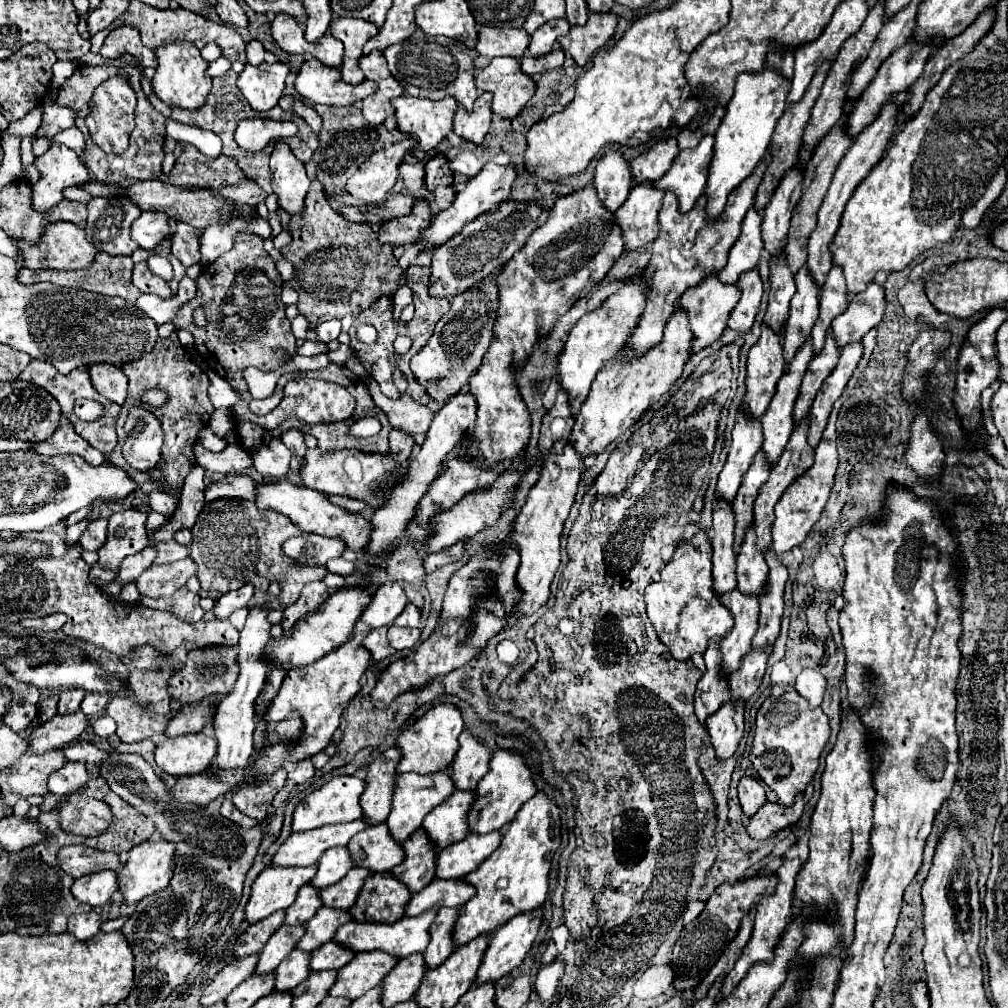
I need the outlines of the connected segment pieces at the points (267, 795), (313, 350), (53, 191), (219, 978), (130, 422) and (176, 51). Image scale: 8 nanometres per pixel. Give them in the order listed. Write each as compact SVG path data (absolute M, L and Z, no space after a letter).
M280 771L272 775L268 783L260 783L260 787L248 787L248 791L236 791L232 795L232 803L244 815L256 821L264 821L266 815L270 813L272 799L284 787L284 783L286 783L286 771Z
M306 341L302 347L298 347L298 355L318 355L318 353L328 353L326 343Z
M54 143L34 163L40 171L40 181L32 185L32 209L40 213L56 207L64 199L66 187L80 187L92 181L82 159L60 143Z
M248 955L246 959L234 959L230 961L216 977L214 981L204 989L204 995L200 997L202 1007L210 1007L216 1001L224 1001L234 987L238 987L242 981L246 981L258 963L258 955Z
M134 407L124 425L124 430L128 434L133 433L136 421L140 421L144 427L140 433L136 433L136 437L126 441L122 453L132 467L147 471L154 468L161 459L164 432L160 429L160 421L150 411L142 407Z
M176 41L176 43L162 45L162 47L154 49L154 53L158 59L158 67L156 67L156 73L152 77L154 93L166 103L180 105L180 107L190 109L190 111L202 107L206 103L206 95L210 93L212 79L206 73L208 61L202 59L196 45L190 41Z

